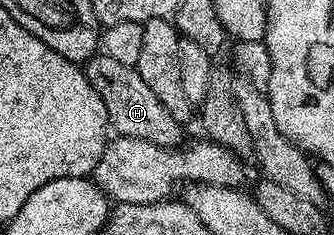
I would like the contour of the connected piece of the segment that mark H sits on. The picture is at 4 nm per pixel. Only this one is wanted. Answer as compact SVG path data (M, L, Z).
M97 52L83 63L82 69L86 80L90 80L98 96L102 96L102 104L106 104L109 127L119 137L137 138L155 146L173 148L179 147L185 141L185 127L178 120L174 120L174 116L166 112L166 108L162 108L162 100L158 100L158 96L150 92L150 84L142 80L134 66L118 64L118 60L114 60L110 55Z

